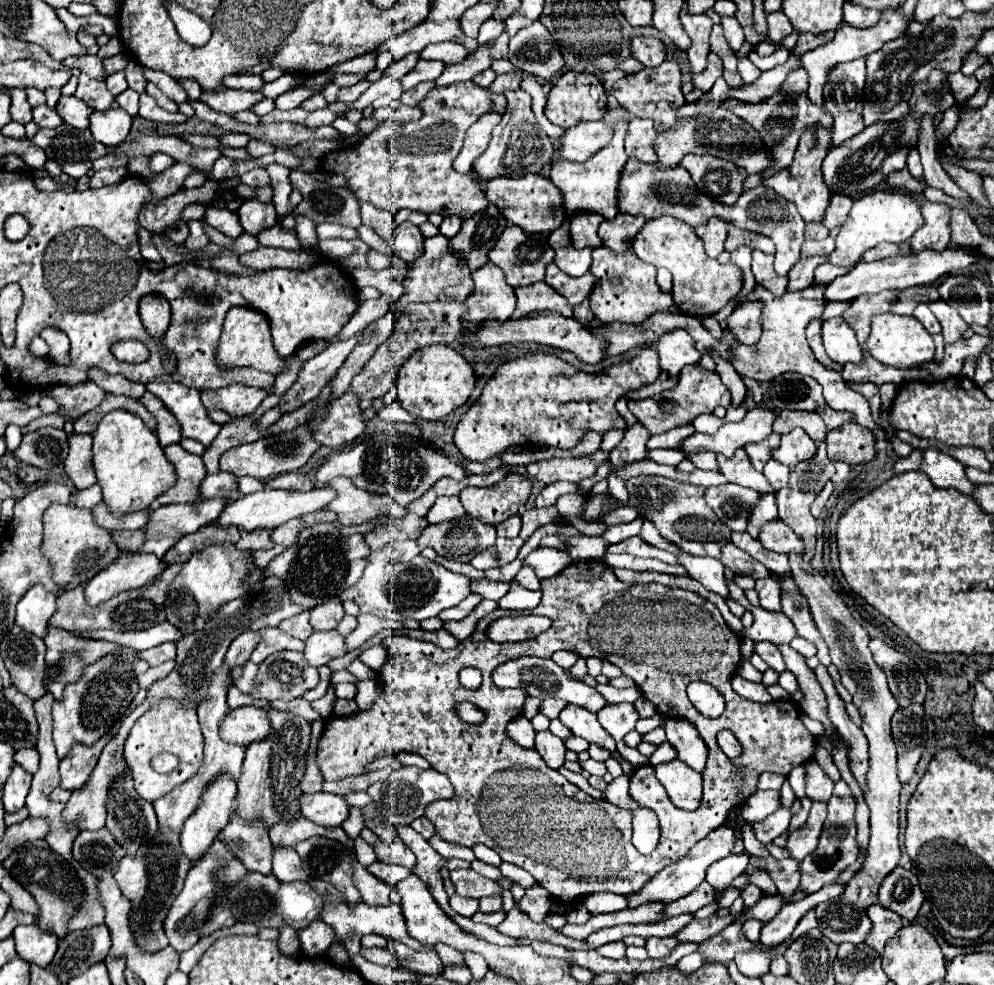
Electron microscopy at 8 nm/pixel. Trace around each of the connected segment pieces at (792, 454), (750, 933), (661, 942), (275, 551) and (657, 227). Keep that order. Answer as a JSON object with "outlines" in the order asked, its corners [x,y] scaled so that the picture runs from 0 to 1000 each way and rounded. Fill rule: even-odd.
{"outlines":[[[[799,435],[797,439],[787,443],[787,453],[777,459],[777,465],[785,467],[787,471],[801,473],[803,469],[811,469],[821,463],[821,451],[807,435]]],[[[751,934],[746,938],[746,948],[751,950],[751,954],[755,954],[757,958],[761,958],[761,952],[765,948],[765,942],[767,942],[767,936],[763,936],[763,934]]],[[[670,950],[670,952],[652,952],[650,964],[652,964],[654,973],[668,973],[668,971],[672,971],[680,962],[680,958],[682,958],[682,954],[676,952],[676,950]]],[[[276,554],[276,556],[272,556],[272,558],[260,558],[260,560],[254,560],[254,566],[256,566],[256,571],[258,571],[260,577],[268,577],[270,571],[272,571],[276,564],[284,562],[284,558],[286,558],[286,556],[282,556],[282,554]]],[[[664,219],[664,221],[652,223],[648,231],[642,236],[636,254],[640,256],[644,264],[658,268],[660,272],[670,272],[676,276],[678,307],[682,315],[692,321],[698,321],[698,323],[716,321],[722,315],[726,315],[736,303],[740,303],[740,298],[746,294],[746,284],[748,284],[746,274],[736,266],[724,268],[722,264],[714,264],[698,231],[688,227],[682,221]]]]}

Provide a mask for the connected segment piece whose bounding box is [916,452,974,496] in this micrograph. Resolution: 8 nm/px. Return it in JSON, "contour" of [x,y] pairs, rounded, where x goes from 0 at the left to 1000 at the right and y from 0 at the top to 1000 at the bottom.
{"contour":[[[944,459],[944,467],[940,471],[934,471],[932,467],[924,467],[922,475],[930,479],[942,495],[960,495],[974,504],[980,499],[980,491],[970,481],[970,473],[954,461]]]}

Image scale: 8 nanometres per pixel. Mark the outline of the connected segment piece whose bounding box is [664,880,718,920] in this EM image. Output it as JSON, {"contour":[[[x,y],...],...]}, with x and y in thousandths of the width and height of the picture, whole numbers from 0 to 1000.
{"contour":[[[710,893],[704,897],[704,902],[696,904],[692,910],[686,910],[684,914],[678,914],[674,918],[670,918],[668,922],[668,934],[676,932],[676,930],[684,930],[684,928],[696,928],[700,924],[704,924],[706,920],[714,918],[720,912],[722,904],[716,902]]]}

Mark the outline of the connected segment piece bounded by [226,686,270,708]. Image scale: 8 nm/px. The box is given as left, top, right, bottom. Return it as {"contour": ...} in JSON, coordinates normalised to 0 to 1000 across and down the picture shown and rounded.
{"contour":[[[237,696],[229,698],[229,711],[227,713],[229,713],[231,719],[241,719],[241,717],[247,717],[247,715],[254,715],[254,717],[260,717],[260,719],[268,719],[272,715],[270,711],[260,711],[260,709],[252,707],[252,705],[241,703]]]}

